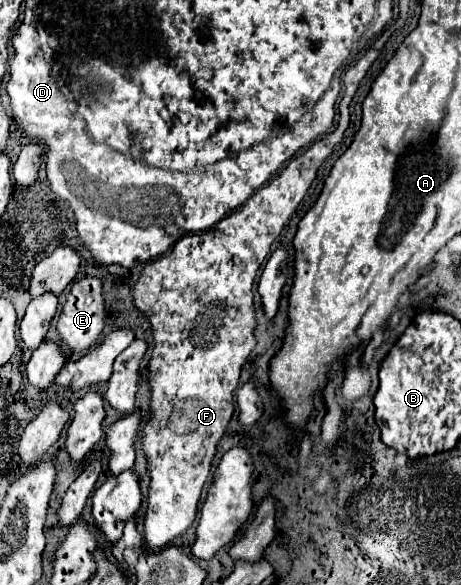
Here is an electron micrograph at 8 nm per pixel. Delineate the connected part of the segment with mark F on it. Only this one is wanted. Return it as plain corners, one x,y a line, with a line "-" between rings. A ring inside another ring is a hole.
395,26
385,27
365,56
343,76
341,120
337,128
301,156
293,158
265,188
255,192
241,210
223,218
207,232
187,234
169,254
153,260
133,286
135,306
153,326
155,348
149,362
153,418
143,428
143,450
149,458
151,486
143,536
147,548
163,548
183,534
197,516
201,490
209,478
219,440
225,436
235,412
235,390
241,366
255,348
257,314
253,306
253,282
257,270
271,254
273,240
307,194
321,162
341,142
349,126
349,104
359,82
379,58

